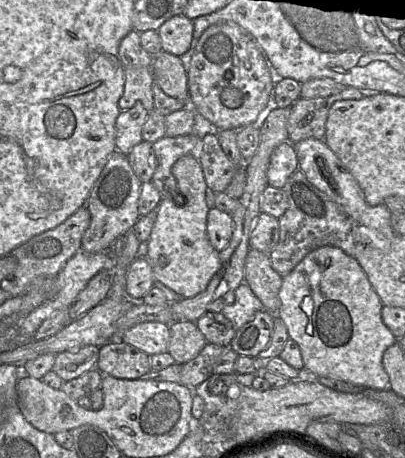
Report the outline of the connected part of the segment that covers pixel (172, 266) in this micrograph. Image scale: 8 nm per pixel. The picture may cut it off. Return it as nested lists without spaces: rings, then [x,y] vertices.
[[[192,155],[182,156],[173,164],[171,171],[172,171],[173,176],[176,179],[176,182],[177,182],[177,185],[178,185],[178,188],[179,188],[181,194],[185,197],[185,203],[183,206],[178,206],[174,202],[174,199],[166,199],[164,197],[161,198],[161,200],[159,201],[159,203],[157,205],[157,217],[156,217],[155,223],[152,227],[152,231],[151,231],[149,240],[147,241],[146,258],[151,265],[155,282],[159,282],[159,283],[163,284],[164,286],[166,286],[167,288],[171,289],[180,298],[192,298],[206,290],[211,279],[214,277],[214,275],[218,272],[218,270],[221,267],[220,252],[218,252],[211,245],[211,243],[208,239],[208,236],[207,236],[207,217],[208,217],[209,209],[214,207],[213,195],[215,193],[210,192],[209,188],[207,187],[207,184],[206,184],[206,181],[204,178],[204,174],[202,171],[202,167],[201,167],[200,161],[197,157],[192,156]]]

